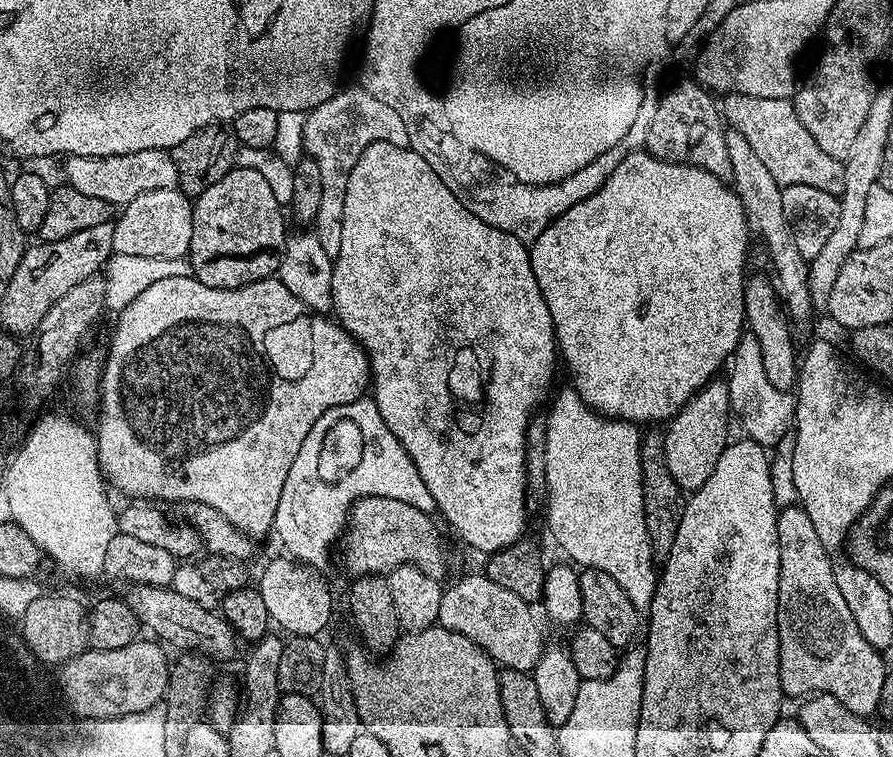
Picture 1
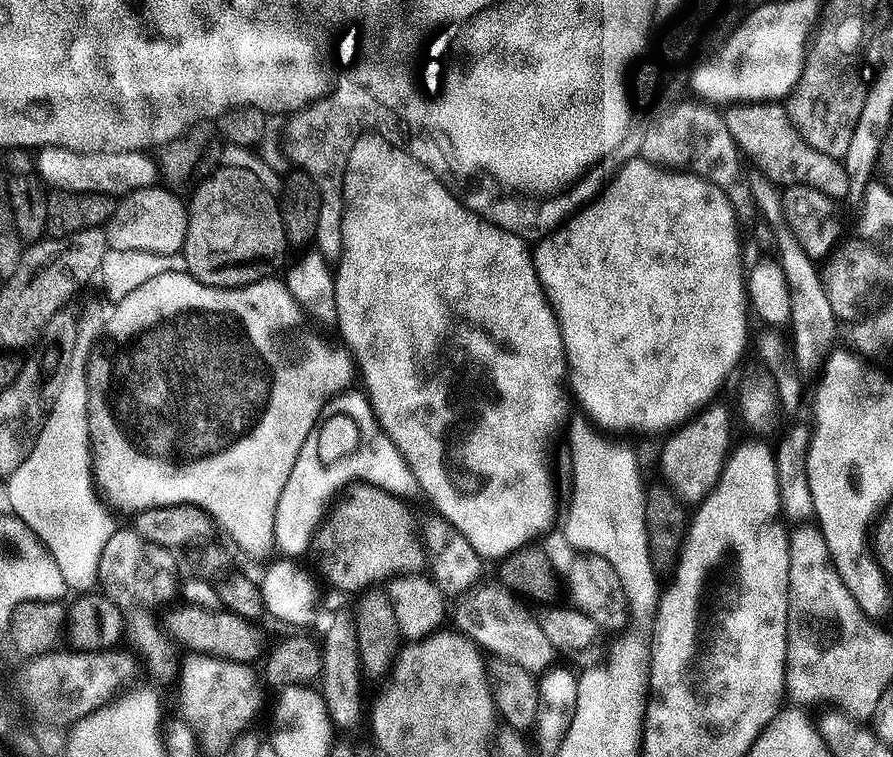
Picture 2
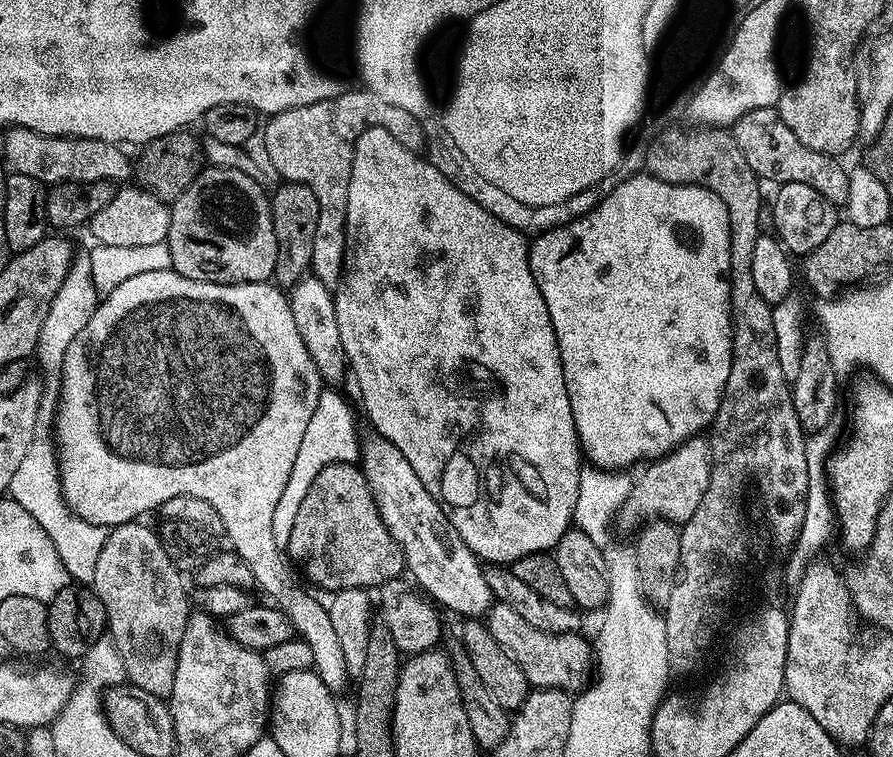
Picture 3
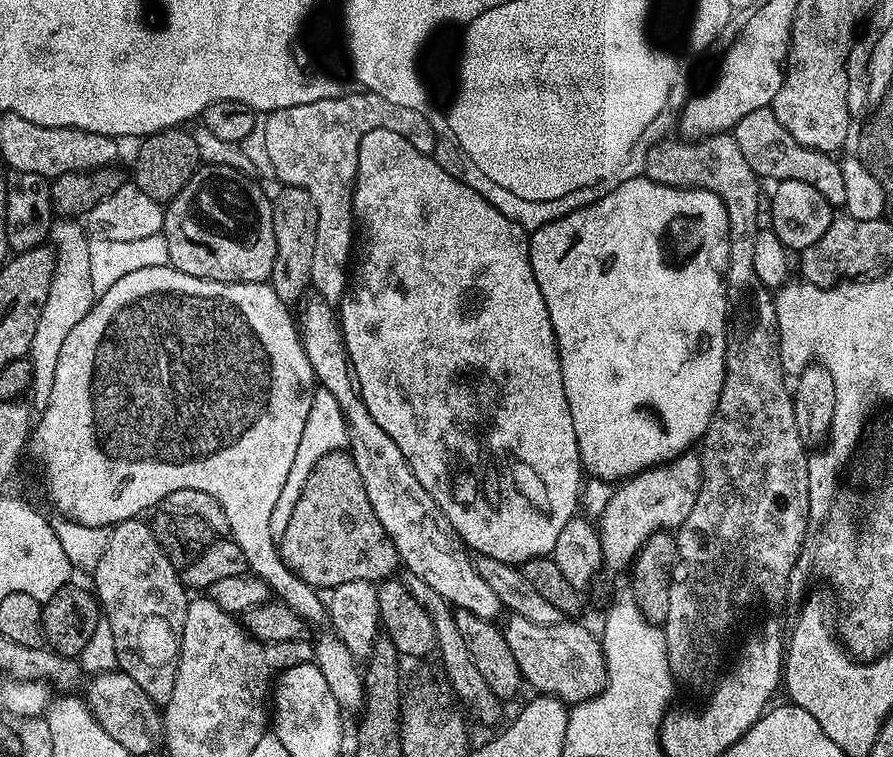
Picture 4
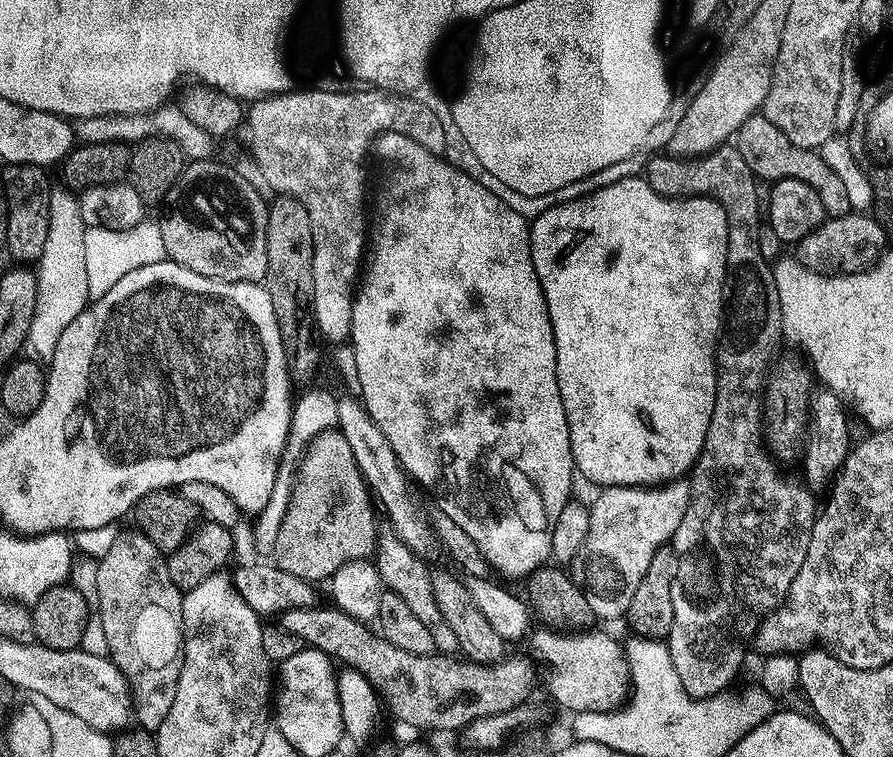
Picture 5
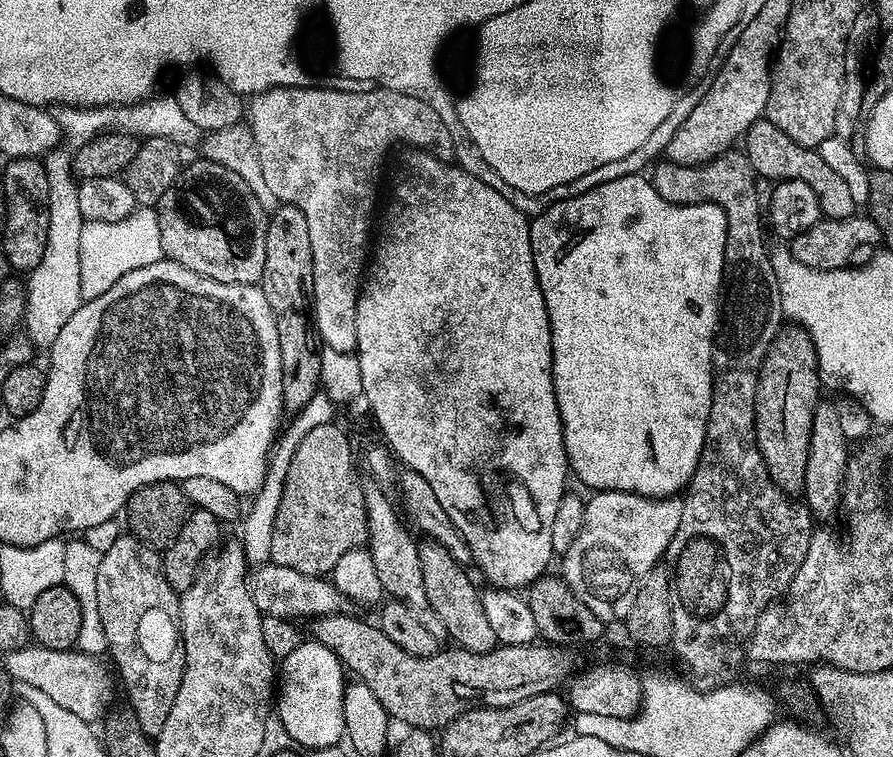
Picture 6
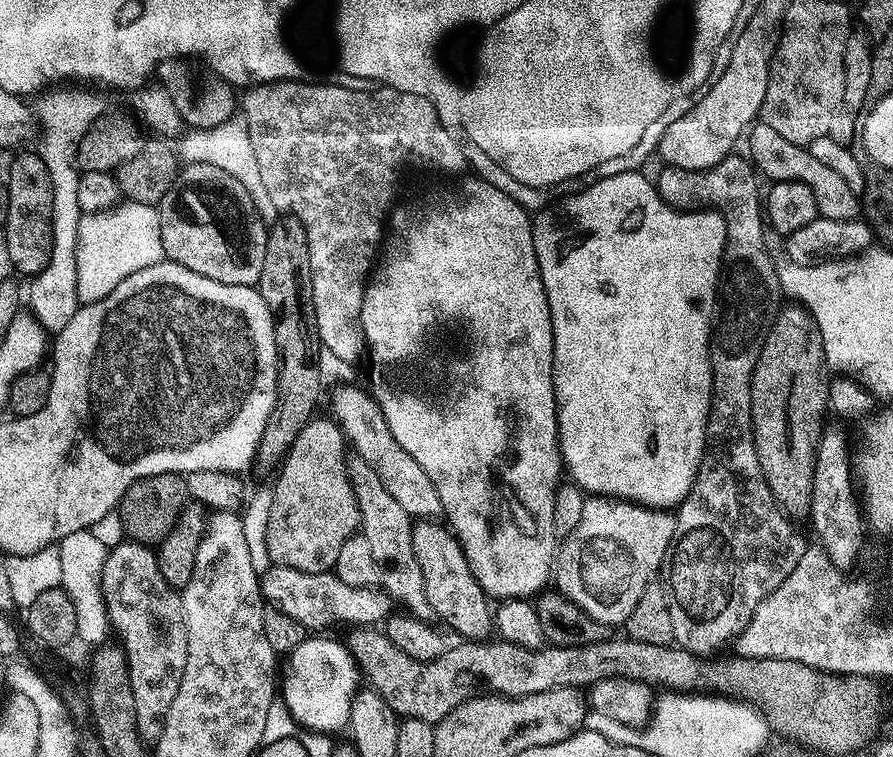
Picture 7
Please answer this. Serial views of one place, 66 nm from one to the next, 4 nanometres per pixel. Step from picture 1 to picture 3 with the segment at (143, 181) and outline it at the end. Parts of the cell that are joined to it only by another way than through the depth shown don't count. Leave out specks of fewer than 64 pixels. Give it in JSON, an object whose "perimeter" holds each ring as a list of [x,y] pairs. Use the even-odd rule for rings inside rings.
{"perimeter":[[[11,127],[6,133],[4,152],[8,168],[16,173],[27,174],[40,183],[51,186],[61,183],[86,183],[107,180],[120,184],[132,178],[134,162],[117,144],[102,142],[101,139],[73,139],[66,136],[38,134],[29,128]]]}

